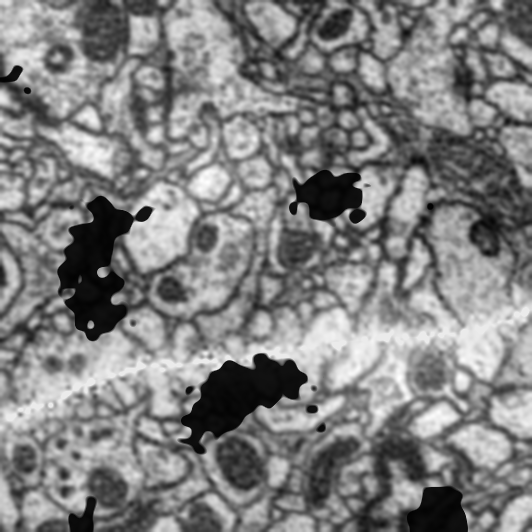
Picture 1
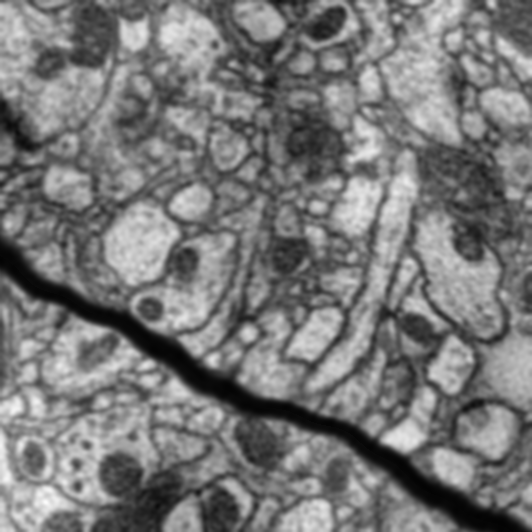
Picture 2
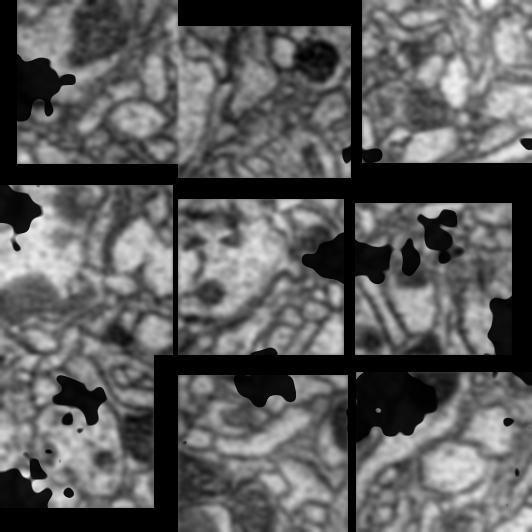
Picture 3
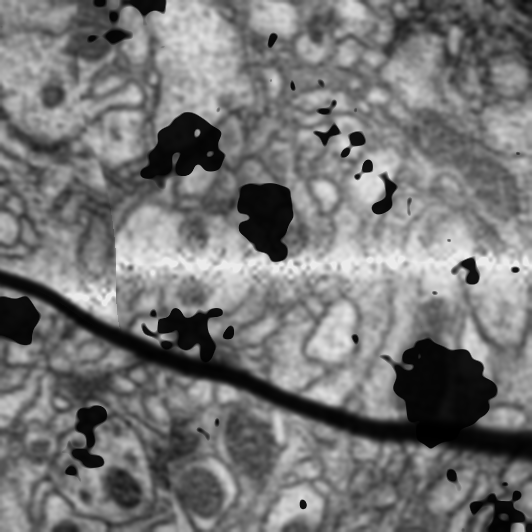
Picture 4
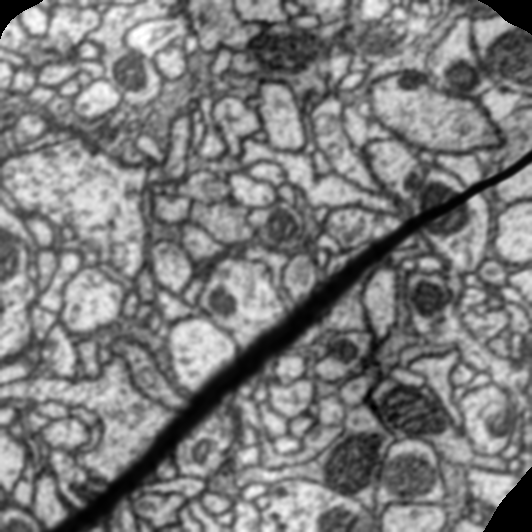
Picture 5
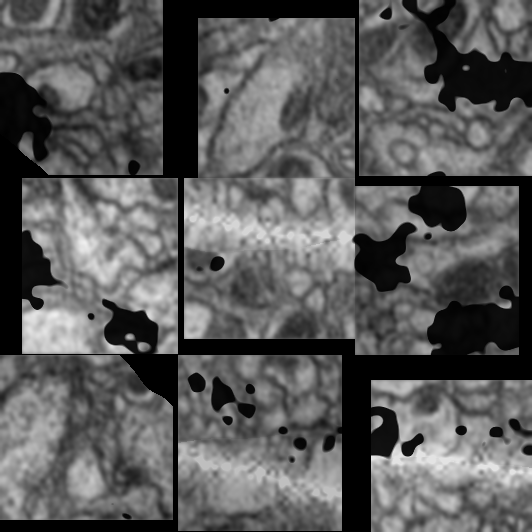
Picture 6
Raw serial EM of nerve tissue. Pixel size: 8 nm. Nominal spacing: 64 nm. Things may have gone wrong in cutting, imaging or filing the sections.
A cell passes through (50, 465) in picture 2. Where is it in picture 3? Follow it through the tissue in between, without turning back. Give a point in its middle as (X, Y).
(17, 396)

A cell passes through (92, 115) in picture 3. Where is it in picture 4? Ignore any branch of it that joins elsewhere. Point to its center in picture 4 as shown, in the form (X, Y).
(52, 185)

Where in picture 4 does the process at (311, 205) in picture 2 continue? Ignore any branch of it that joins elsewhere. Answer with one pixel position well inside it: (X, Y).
(327, 193)

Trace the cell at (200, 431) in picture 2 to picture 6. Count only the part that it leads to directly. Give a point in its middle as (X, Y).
(298, 284)

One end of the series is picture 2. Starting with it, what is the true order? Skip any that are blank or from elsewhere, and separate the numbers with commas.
2, 1, 6, 4, 5, 3

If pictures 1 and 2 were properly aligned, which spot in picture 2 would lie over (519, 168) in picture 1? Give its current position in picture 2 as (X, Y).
(506, 179)

